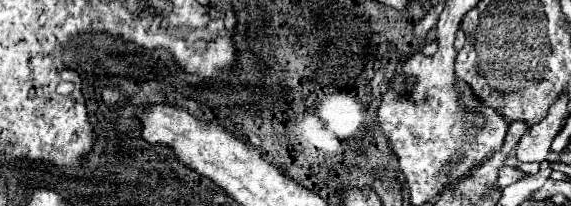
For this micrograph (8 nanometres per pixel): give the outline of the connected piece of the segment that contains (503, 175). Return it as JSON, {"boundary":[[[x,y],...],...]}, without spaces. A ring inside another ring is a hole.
{"boundary":[[[501,167],[499,169],[499,181],[497,181],[497,187],[507,187],[507,185],[511,185],[511,183],[515,183],[515,181],[519,181],[519,179],[523,179],[527,173],[523,173],[521,169],[517,169],[517,167]]]}

